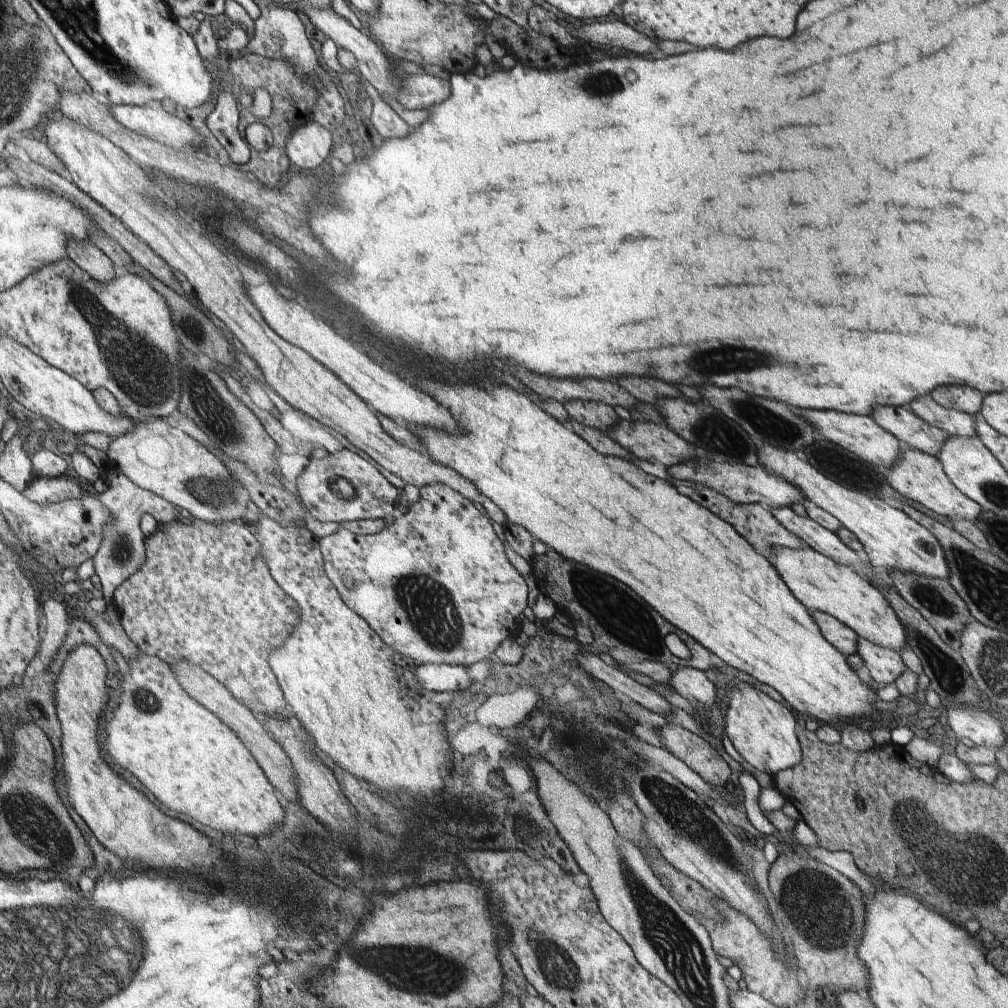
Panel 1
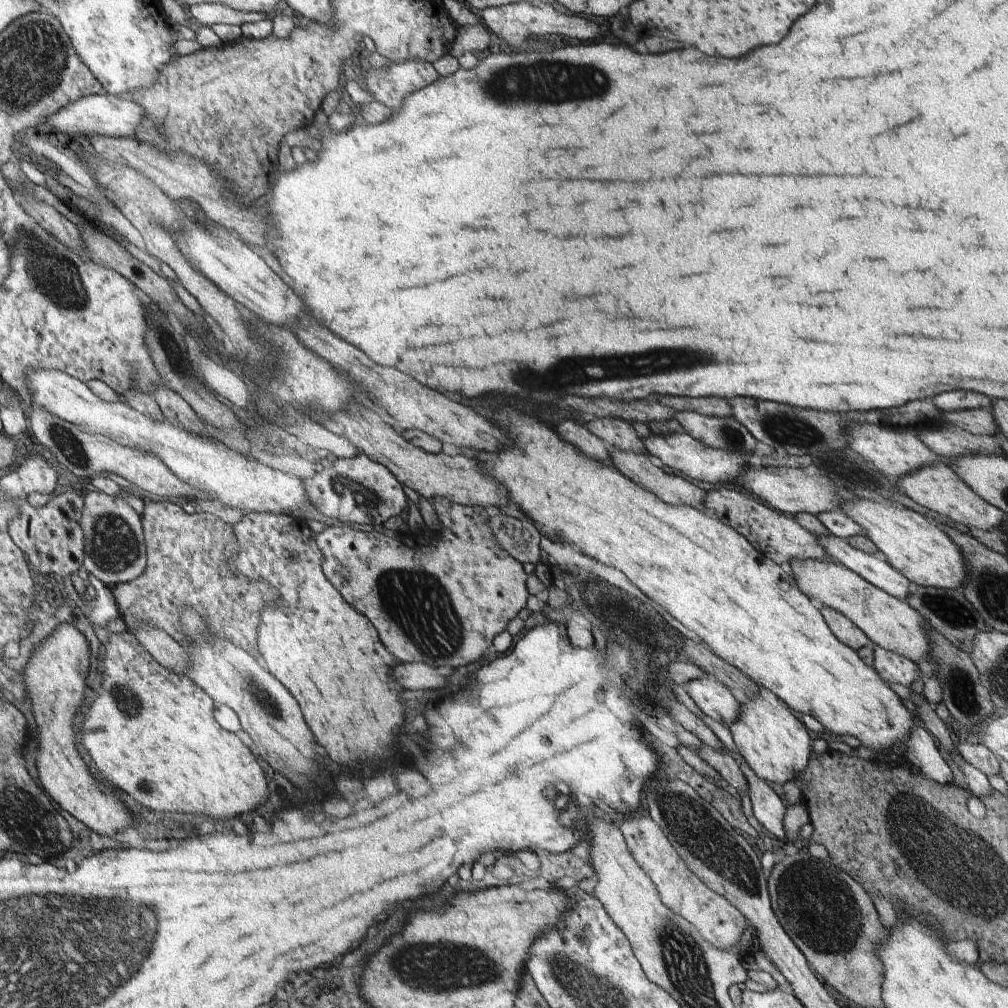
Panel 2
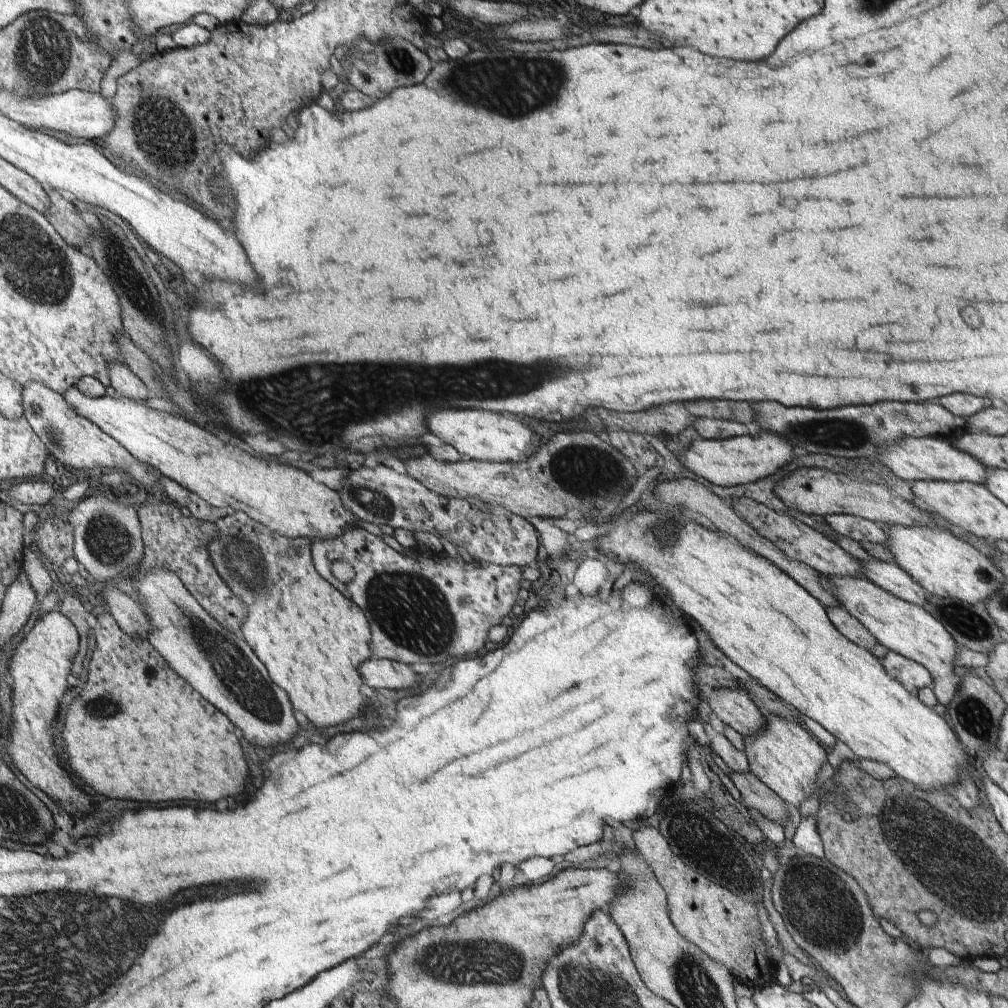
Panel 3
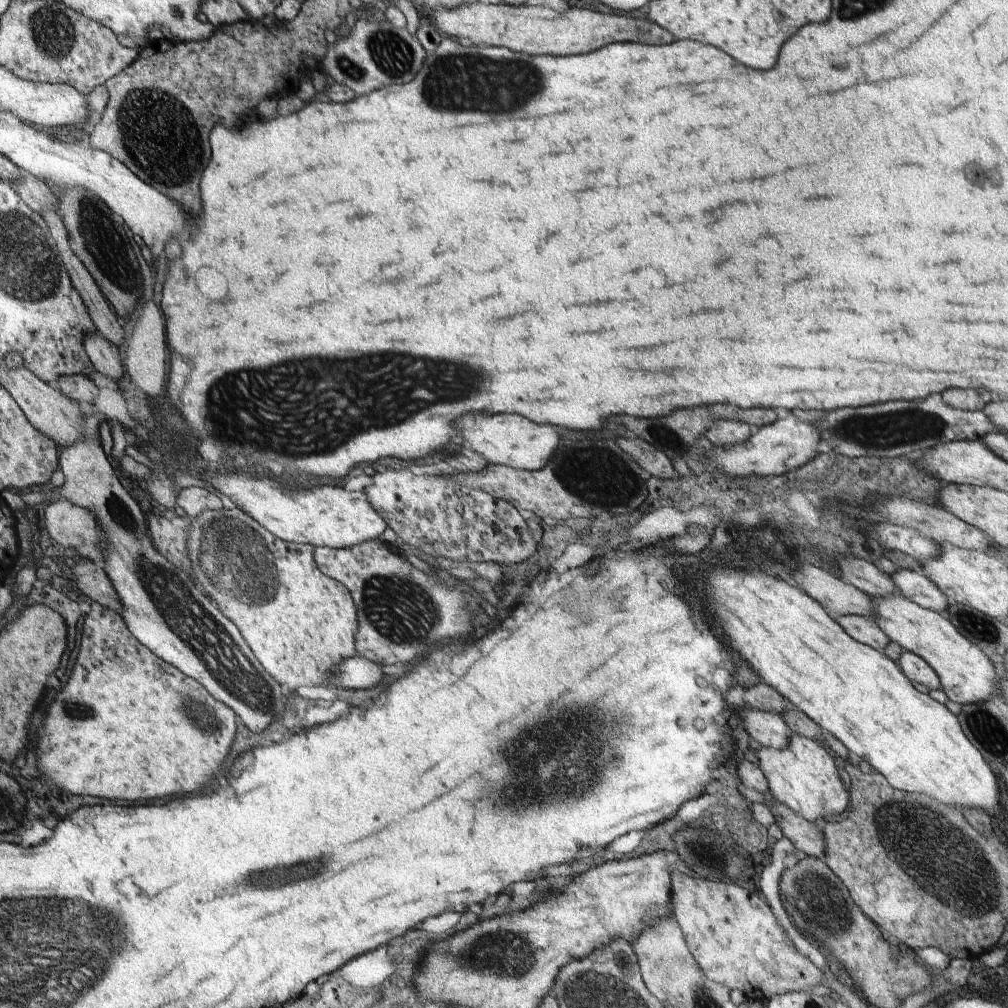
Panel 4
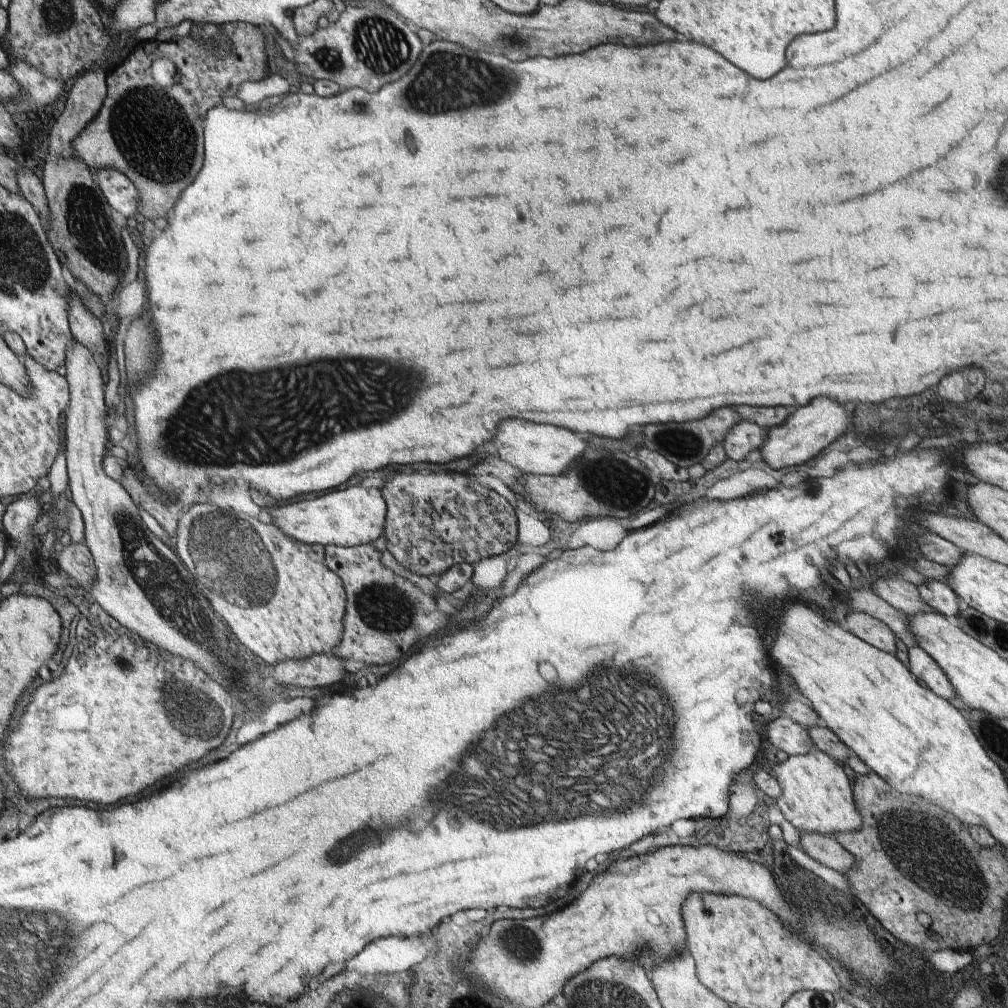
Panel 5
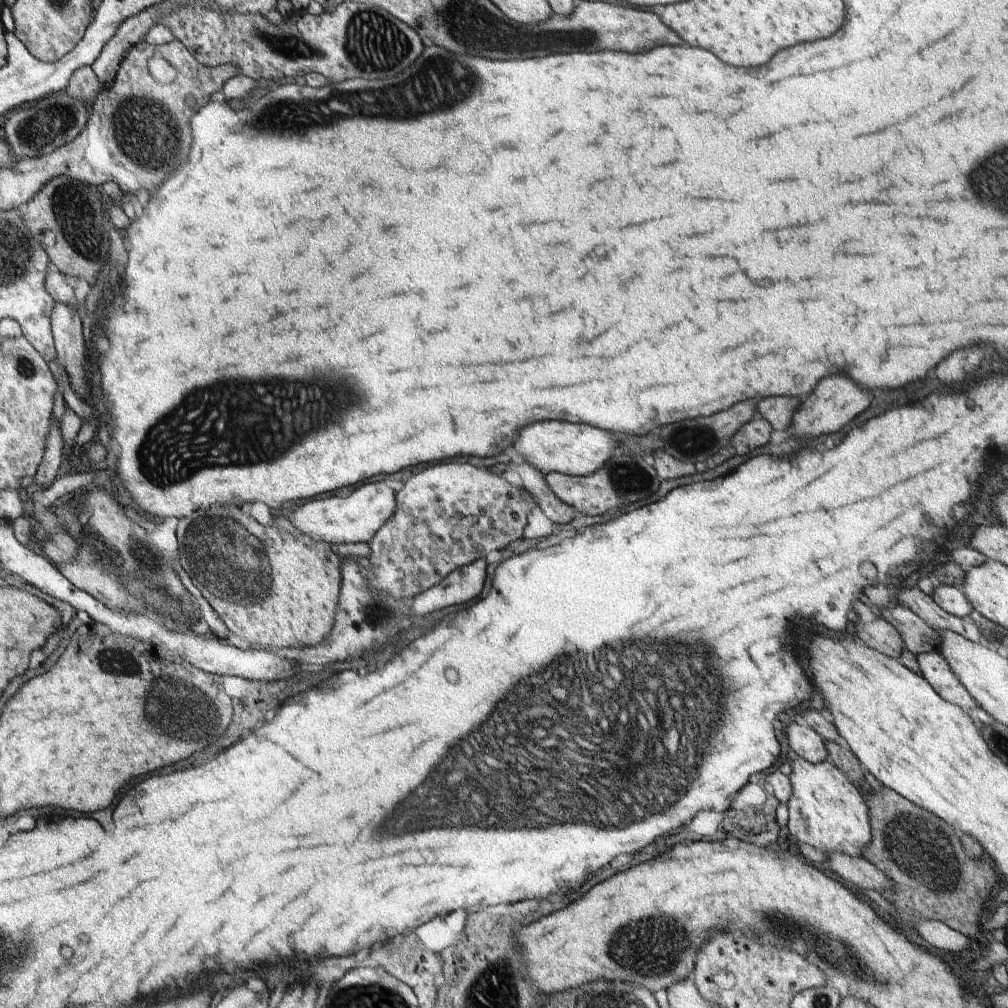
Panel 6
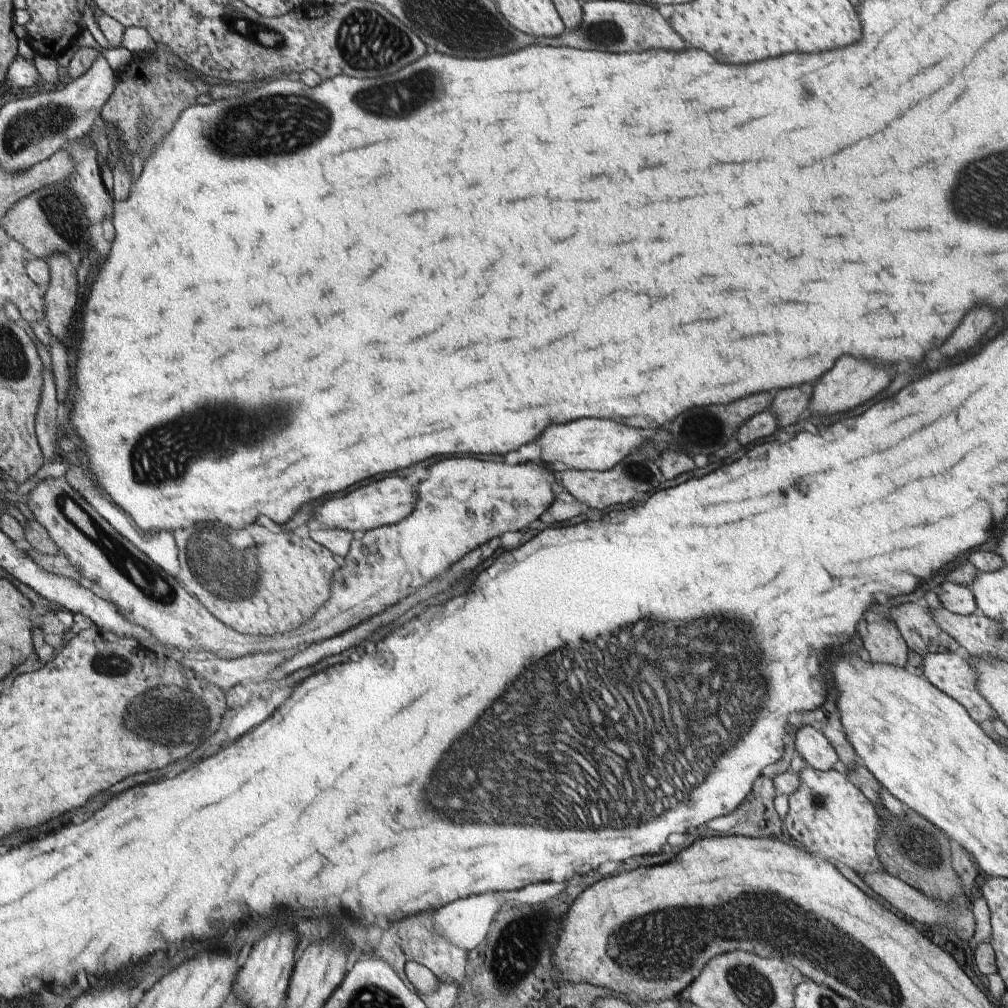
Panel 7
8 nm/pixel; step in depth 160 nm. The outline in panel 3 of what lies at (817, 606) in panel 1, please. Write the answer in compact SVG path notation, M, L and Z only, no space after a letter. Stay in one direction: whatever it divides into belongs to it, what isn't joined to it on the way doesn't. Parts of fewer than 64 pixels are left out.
M820 574L819 583L837 598L840 606L855 616L876 637L878 643L889 651L897 652L924 666L934 678L932 689L937 702L949 706L961 679L955 676L952 664L958 649L954 648L957 642L939 620L921 606L894 596L865 576Z

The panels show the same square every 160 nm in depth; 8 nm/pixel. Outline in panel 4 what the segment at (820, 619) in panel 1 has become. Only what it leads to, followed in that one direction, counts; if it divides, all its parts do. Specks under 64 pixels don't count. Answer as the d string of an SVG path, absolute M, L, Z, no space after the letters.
M842 615L838 618L837 624L842 626L848 636L880 653L884 653L890 642L890 638L882 632L874 617Z

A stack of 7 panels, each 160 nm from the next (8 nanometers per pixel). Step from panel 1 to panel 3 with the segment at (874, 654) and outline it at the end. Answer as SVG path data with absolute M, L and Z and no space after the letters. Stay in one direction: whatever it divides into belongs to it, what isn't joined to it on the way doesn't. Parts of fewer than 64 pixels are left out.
M888 651L886 656L880 661L882 666L891 674L904 688L932 687L932 677L930 672L921 664L906 658L904 655L894 651Z

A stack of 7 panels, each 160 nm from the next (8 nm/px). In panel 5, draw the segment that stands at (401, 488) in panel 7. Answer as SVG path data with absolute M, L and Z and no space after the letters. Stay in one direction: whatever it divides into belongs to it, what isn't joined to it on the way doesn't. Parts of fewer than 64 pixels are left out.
M353 485L344 490L326 491L317 498L288 502L268 508L272 523L286 536L309 545L353 547L373 543L386 528L387 503L380 489Z

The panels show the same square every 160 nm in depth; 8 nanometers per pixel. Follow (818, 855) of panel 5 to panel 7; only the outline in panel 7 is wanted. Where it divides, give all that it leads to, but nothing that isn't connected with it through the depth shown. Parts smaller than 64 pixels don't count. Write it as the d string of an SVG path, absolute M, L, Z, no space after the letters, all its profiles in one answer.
M886 871L876 872L876 874L861 874L862 881L866 883L880 898L884 898L890 906L900 910L904 916L912 918L914 922L920 922L926 926L945 925L950 928L961 940L973 942L974 932L976 931L976 920L972 916L972 911L968 907L964 907L962 903L945 904L940 900L929 898L926 894L919 892L916 888L909 886L900 878L891 876Z

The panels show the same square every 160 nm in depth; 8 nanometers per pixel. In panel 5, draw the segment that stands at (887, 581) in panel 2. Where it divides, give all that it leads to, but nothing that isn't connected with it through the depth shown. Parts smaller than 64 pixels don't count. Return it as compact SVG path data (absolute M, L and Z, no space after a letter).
M926 578L917 588L920 598L936 613L944 617L959 615L957 592L947 586L946 582Z

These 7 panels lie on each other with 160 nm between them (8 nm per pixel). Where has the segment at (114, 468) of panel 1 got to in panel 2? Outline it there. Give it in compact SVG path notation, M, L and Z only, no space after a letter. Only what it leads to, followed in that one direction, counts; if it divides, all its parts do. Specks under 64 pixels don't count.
M135 485L124 487L121 493L114 496L100 492L96 488L84 496L82 528L85 534L85 557L83 566L89 574L110 587L134 580L144 572L147 565L141 516L128 505L125 493L139 497L145 504L151 501L148 497L141 498Z

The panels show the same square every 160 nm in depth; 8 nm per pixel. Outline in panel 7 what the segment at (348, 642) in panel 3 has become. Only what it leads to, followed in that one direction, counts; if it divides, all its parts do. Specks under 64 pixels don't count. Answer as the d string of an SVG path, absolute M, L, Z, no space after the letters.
M252 524L246 530L236 530L236 526L192 526L192 528L184 528L184 530L176 530L174 538L176 538L176 545L178 546L179 580L186 586L187 590L192 591L198 597L199 602L206 606L211 614L214 614L226 626L239 631L240 634L275 636L288 632L288 630L294 630L298 626L303 626L304 622L308 622L314 616L316 610L319 610L320 606L323 606L324 602L327 602L328 598L331 597L330 576L336 570L338 562L334 560L334 556L332 556L332 552L328 548L316 544L314 540L310 540L306 535L300 536L300 531L293 531L292 534L290 532L272 534L272 532L268 532L266 528L262 528L258 524Z

